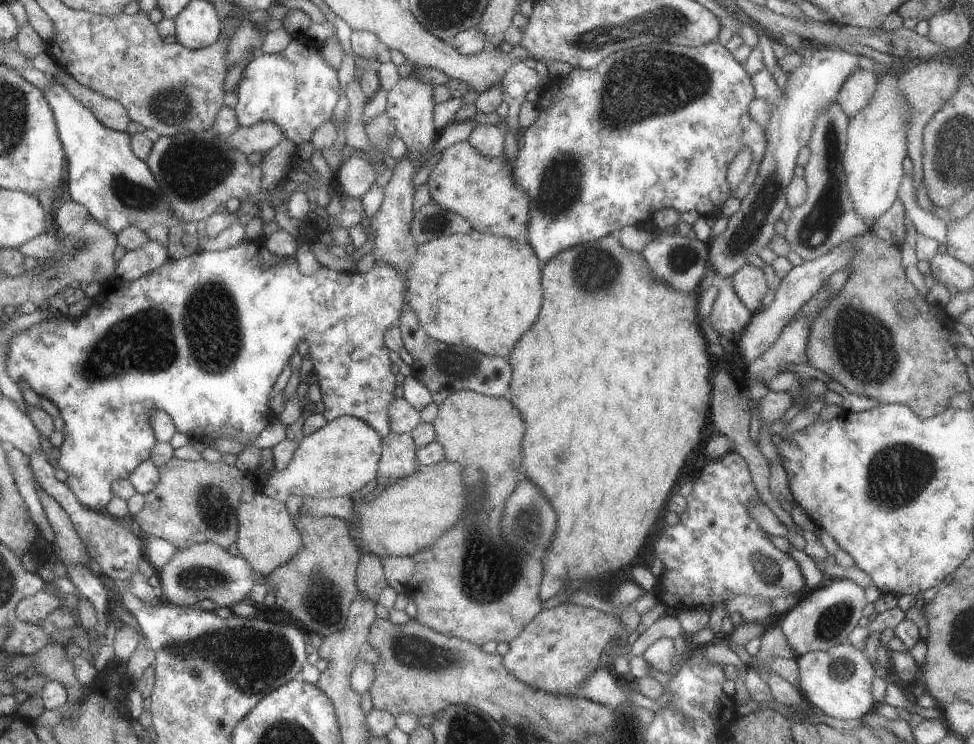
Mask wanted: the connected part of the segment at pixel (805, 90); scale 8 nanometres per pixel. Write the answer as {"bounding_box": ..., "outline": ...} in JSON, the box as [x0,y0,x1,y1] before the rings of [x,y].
{"bounding_box":[709,46,871,279],"outline":[[[823,46],[816,52],[807,54],[803,62],[787,73],[787,80],[782,88],[777,86],[767,68],[749,76],[753,88],[753,98],[763,100],[771,106],[769,117],[762,122],[767,146],[761,162],[757,164],[757,174],[741,200],[739,210],[727,220],[725,230],[709,241],[709,266],[715,270],[716,279],[731,277],[741,266],[747,263],[747,258],[766,248],[767,242],[776,234],[773,230],[779,214],[786,206],[785,192],[791,181],[793,169],[796,166],[796,156],[801,148],[807,146],[813,128],[813,120],[817,114],[836,100],[841,84],[849,78],[851,72],[857,72],[863,65],[870,67],[871,61],[861,57],[851,49]]]}

